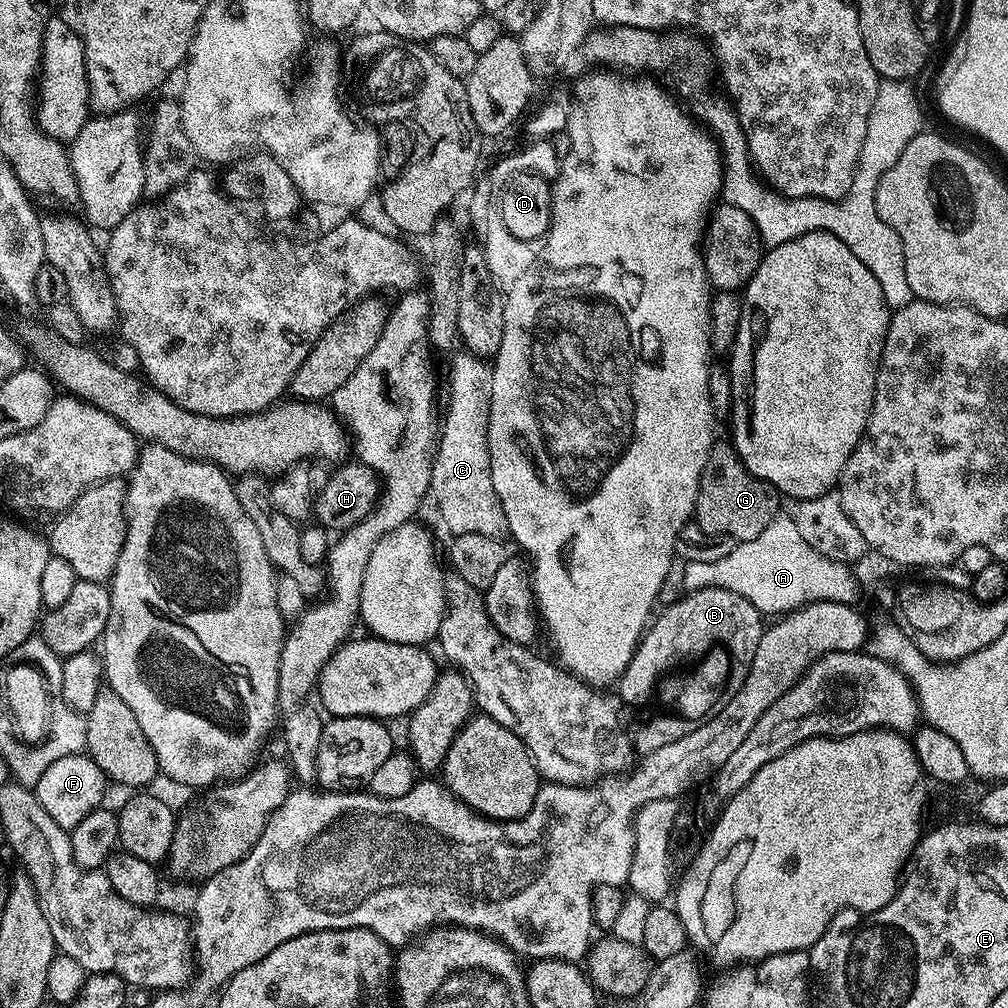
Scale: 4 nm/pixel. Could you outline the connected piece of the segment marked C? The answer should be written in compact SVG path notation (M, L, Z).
M468 350L460 351L451 357L453 360L452 369L448 372L448 409L444 416L442 412L442 423L438 428L430 496L431 499L436 499L440 520L452 531L453 537L484 534L499 540L508 532L508 523L506 510L502 510L502 502L494 490L494 478L490 474L488 419L492 397L492 369L487 359Z

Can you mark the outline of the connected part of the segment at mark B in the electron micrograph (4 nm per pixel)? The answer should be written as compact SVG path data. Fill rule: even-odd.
M722 588L689 591L677 604L670 605L658 616L649 623L644 635L640 637L640 644L618 681L619 699L625 705L635 704L640 710L644 709L648 694L654 690L654 674L672 658L678 658L682 652L704 648L706 644L728 646L734 668L748 668L750 662L754 662L754 650L758 650L758 642L766 627L760 611L750 601Z

